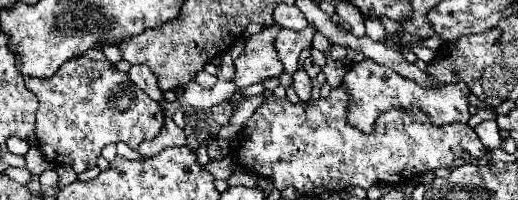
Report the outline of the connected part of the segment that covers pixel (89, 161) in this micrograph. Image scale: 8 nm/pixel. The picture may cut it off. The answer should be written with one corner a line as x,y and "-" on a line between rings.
89,50
79,58
67,60
53,76
49,78
25,78
25,86
39,98
39,110
37,110
37,122
35,122
35,134
37,134
37,146
43,152
43,156
55,164
55,166
69,166
77,174
95,168
97,160
101,158
101,150
107,144
125,142
129,148
137,148
143,140
153,140
163,122
163,110
161,106
151,100
141,88
137,88
127,74
117,72
115,66
105,58
101,50

